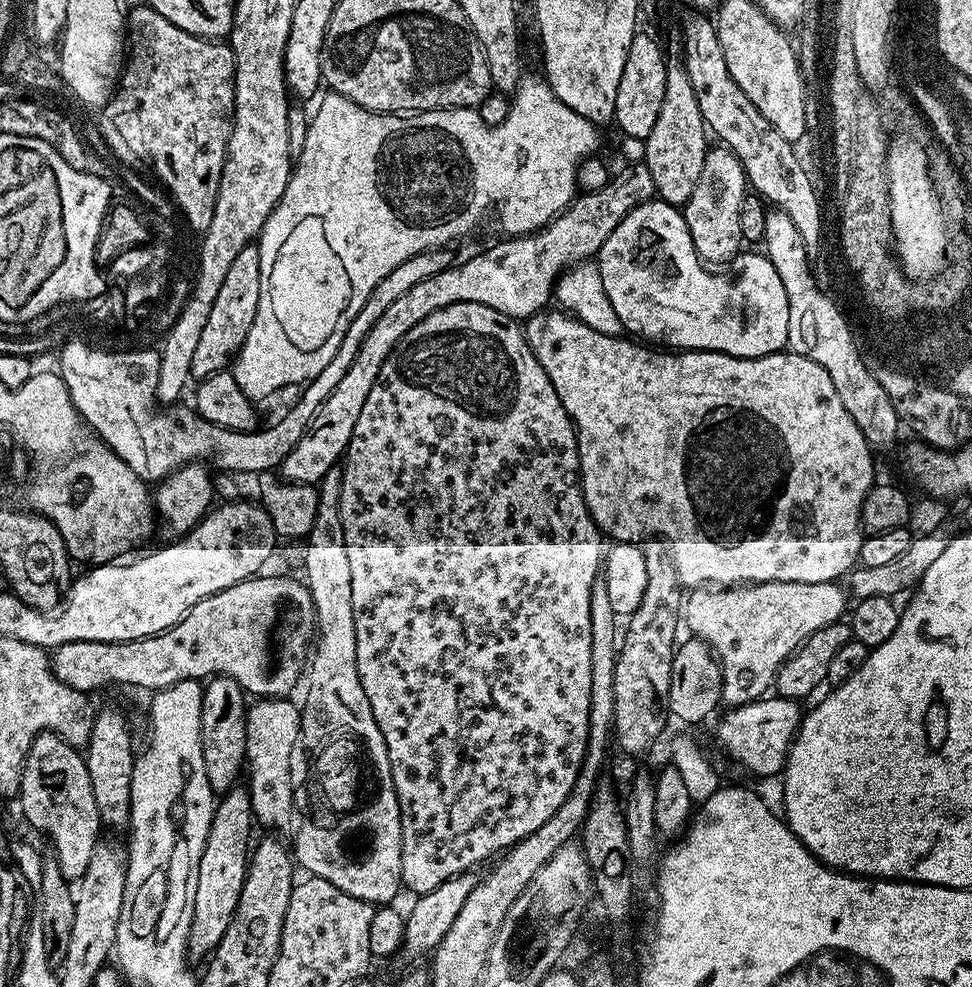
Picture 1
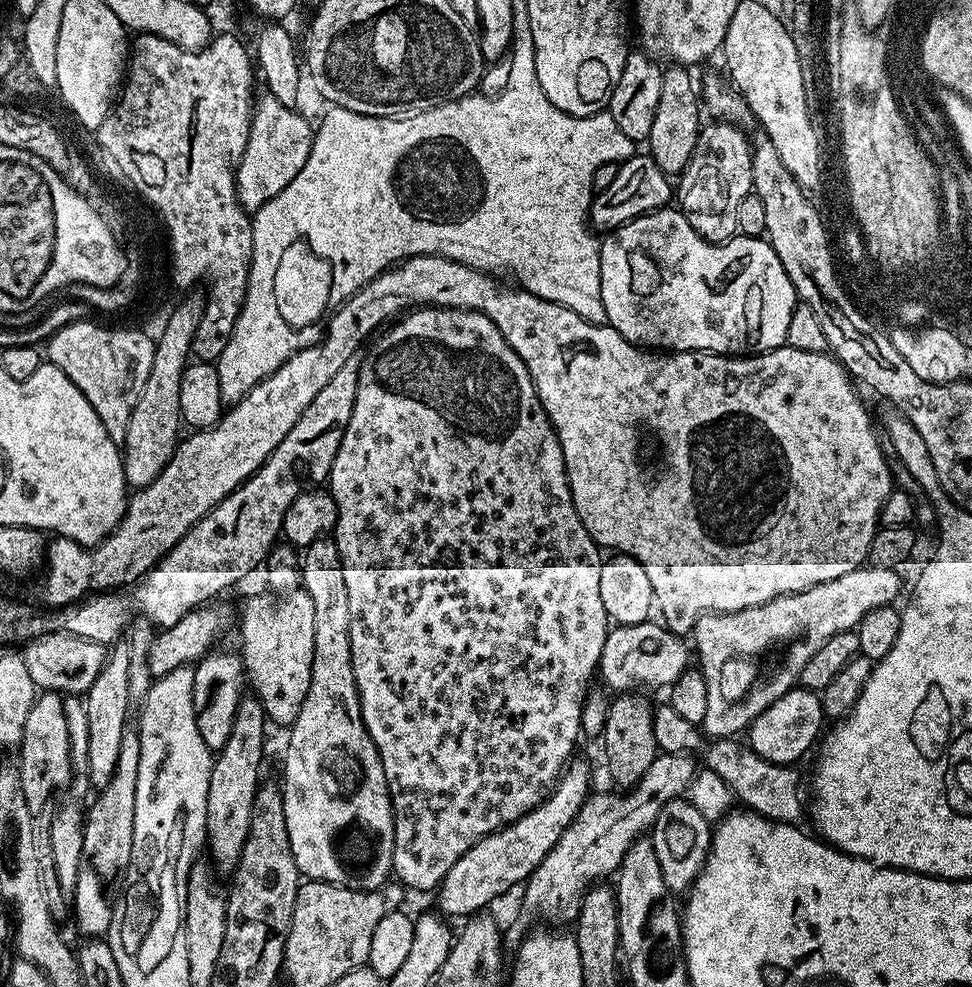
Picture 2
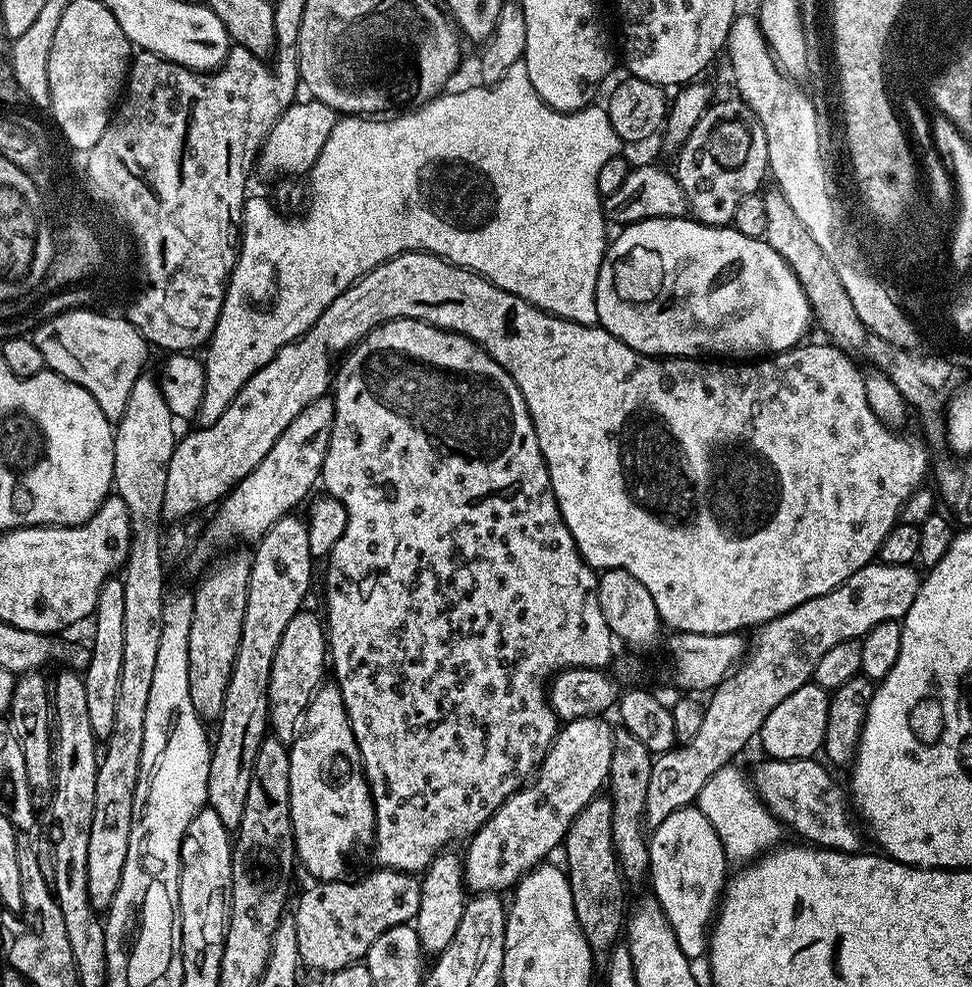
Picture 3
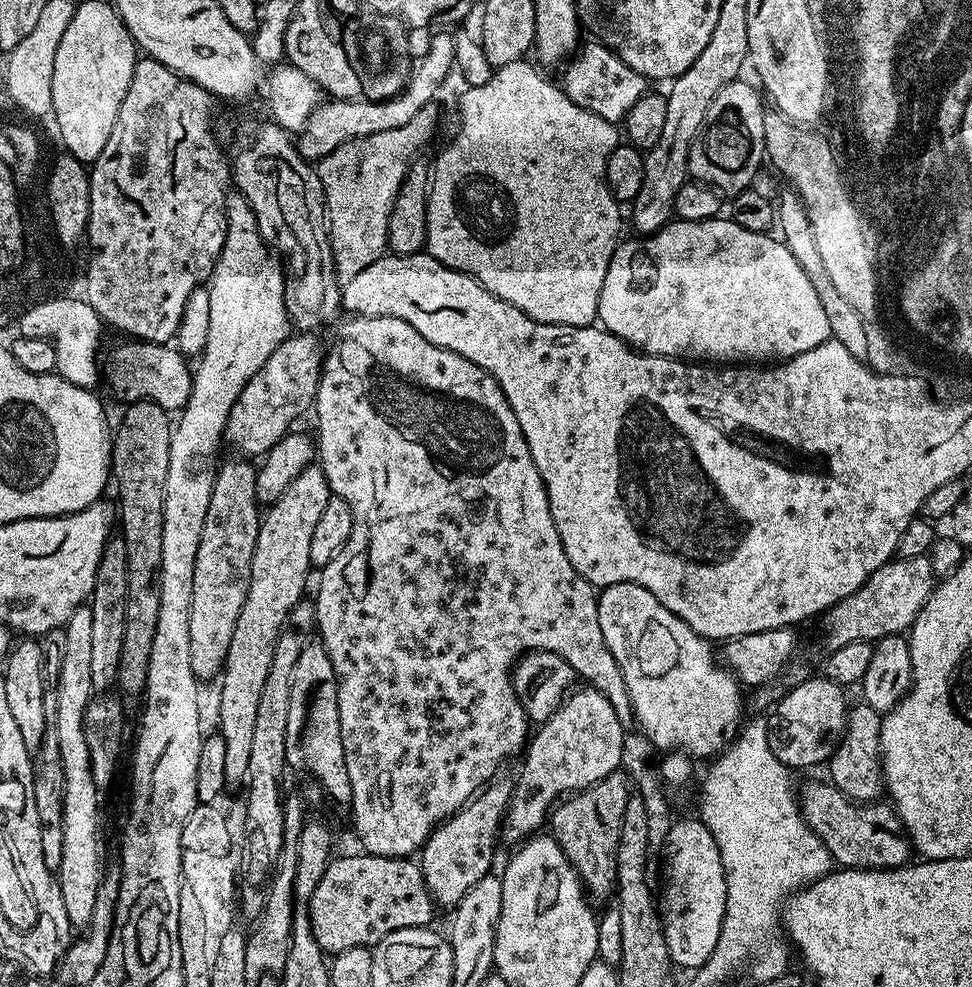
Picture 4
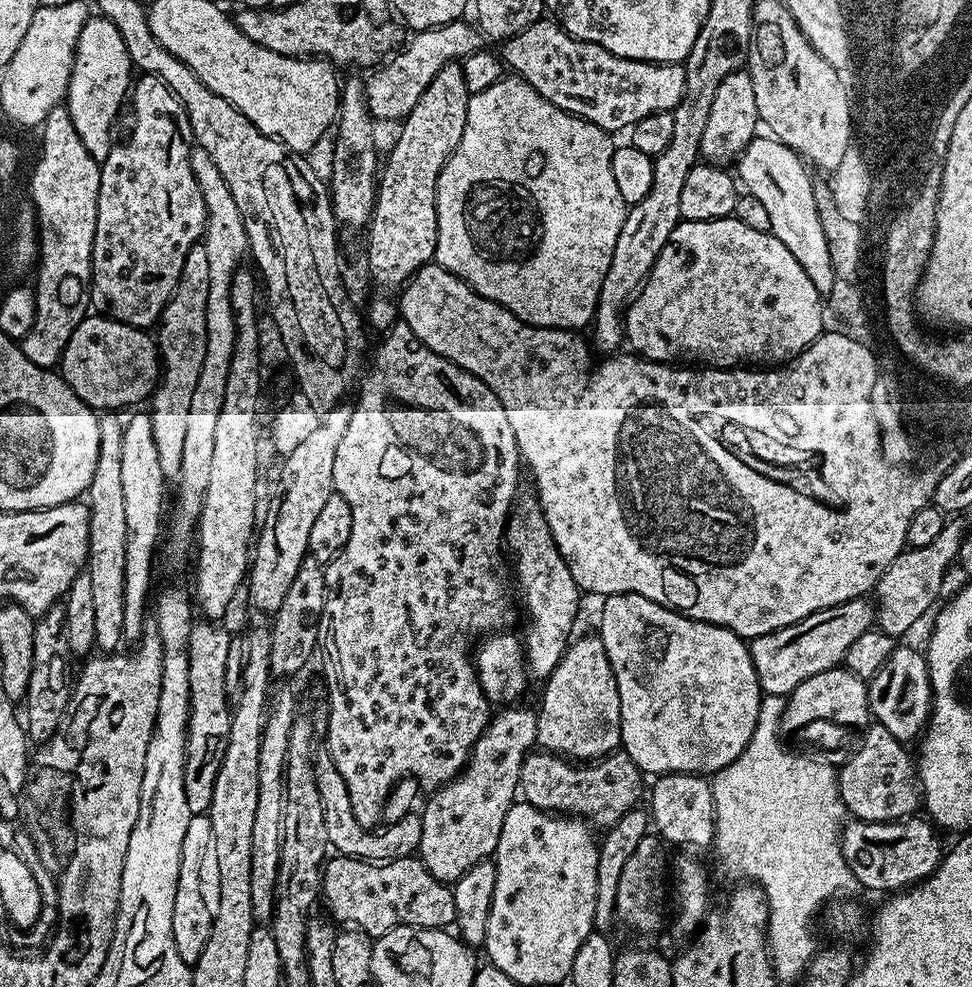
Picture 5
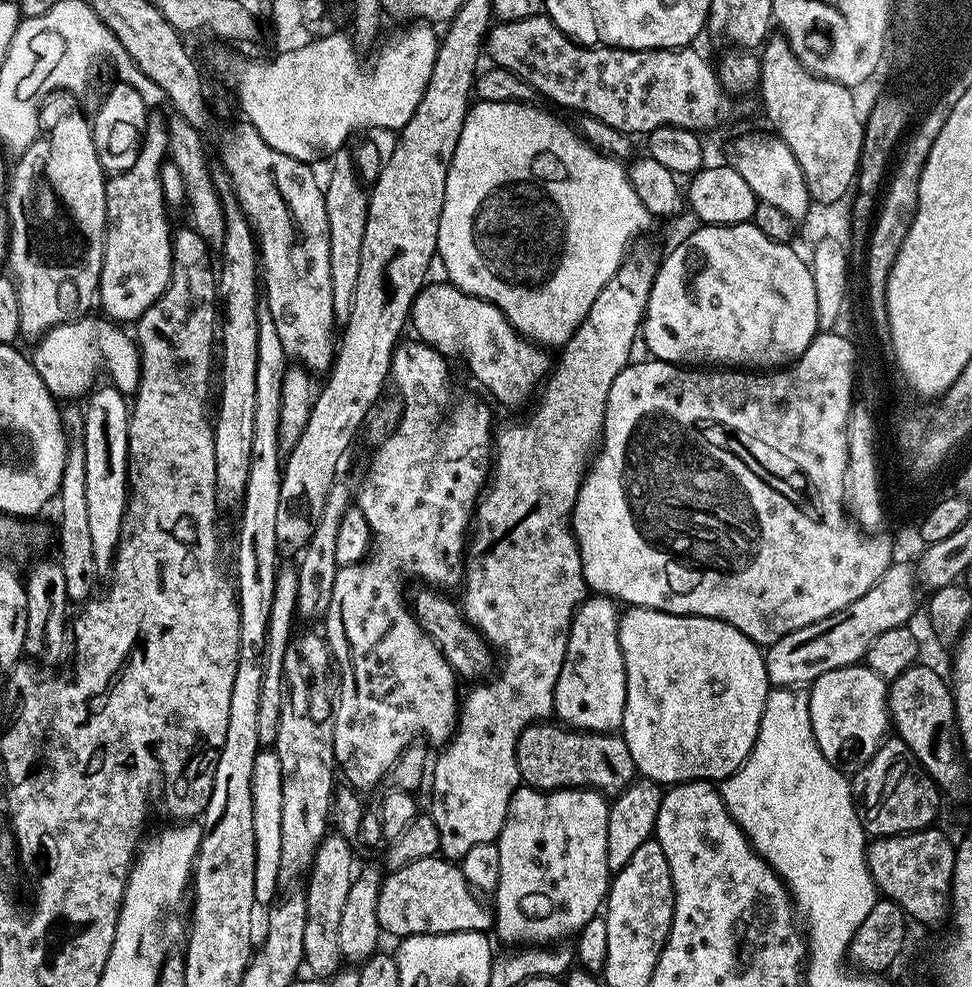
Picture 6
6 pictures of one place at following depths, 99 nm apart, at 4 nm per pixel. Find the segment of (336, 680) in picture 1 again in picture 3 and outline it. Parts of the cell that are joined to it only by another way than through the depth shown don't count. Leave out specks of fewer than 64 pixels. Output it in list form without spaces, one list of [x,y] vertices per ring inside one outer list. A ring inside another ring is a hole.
[[[321,683],[320,689],[312,696],[312,701],[308,704],[306,720],[316,725],[305,736],[297,735],[291,741],[288,750],[290,818],[292,819],[292,833],[296,839],[296,855],[302,868],[304,864],[305,870],[313,876],[311,878],[313,881],[343,880],[356,874],[351,874],[351,872],[358,871],[360,863],[367,856],[369,859],[369,846],[375,845],[376,842],[376,806],[372,803],[372,792],[368,789],[368,780],[364,777],[360,761],[348,768],[350,776],[346,776],[342,780],[338,780],[340,778],[337,773],[331,769],[331,756],[337,755],[339,752],[360,754],[348,721],[344,698],[335,683]]]

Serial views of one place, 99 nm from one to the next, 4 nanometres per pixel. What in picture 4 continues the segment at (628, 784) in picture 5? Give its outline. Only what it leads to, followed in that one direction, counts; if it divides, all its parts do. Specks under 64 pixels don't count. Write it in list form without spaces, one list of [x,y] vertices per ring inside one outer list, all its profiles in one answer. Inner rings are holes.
[[[617,770],[597,784],[561,799],[550,813],[550,835],[571,862],[589,901],[613,899],[618,834],[622,834],[622,814],[626,814],[626,802],[633,795],[634,788],[628,772]]]

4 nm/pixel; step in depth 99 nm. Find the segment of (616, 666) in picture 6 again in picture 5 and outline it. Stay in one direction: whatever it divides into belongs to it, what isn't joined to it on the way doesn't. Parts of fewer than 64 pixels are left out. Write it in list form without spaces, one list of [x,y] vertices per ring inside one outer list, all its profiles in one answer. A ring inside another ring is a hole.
[[[599,635],[584,636],[581,640],[573,639],[569,643],[564,657],[556,669],[543,681],[544,697],[540,700],[536,718],[536,744],[545,752],[555,752],[557,756],[571,758],[576,762],[591,762],[617,751],[620,742],[620,699],[616,675],[606,658]]]

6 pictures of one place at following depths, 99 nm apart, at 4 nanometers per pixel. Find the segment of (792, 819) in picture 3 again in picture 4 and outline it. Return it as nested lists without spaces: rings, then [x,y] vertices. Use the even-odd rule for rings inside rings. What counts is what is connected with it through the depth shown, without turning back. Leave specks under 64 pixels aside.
[[[827,779],[808,780],[798,788],[798,803],[804,820],[818,834],[820,841],[832,856],[837,865],[846,868],[903,868],[909,863],[914,849],[908,843],[908,835],[900,825],[900,818],[896,815],[895,807],[884,802],[860,802],[852,800],[842,790],[838,790]]]

